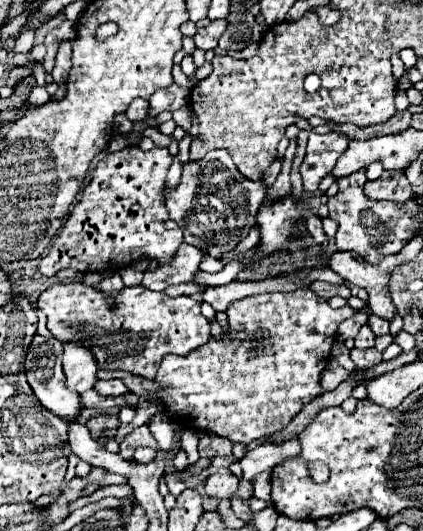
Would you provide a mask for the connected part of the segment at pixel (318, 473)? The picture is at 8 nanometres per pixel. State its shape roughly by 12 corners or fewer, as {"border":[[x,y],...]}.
{"border":[[314,462],[310,475],[315,482],[324,483],[330,476],[326,464]]}

